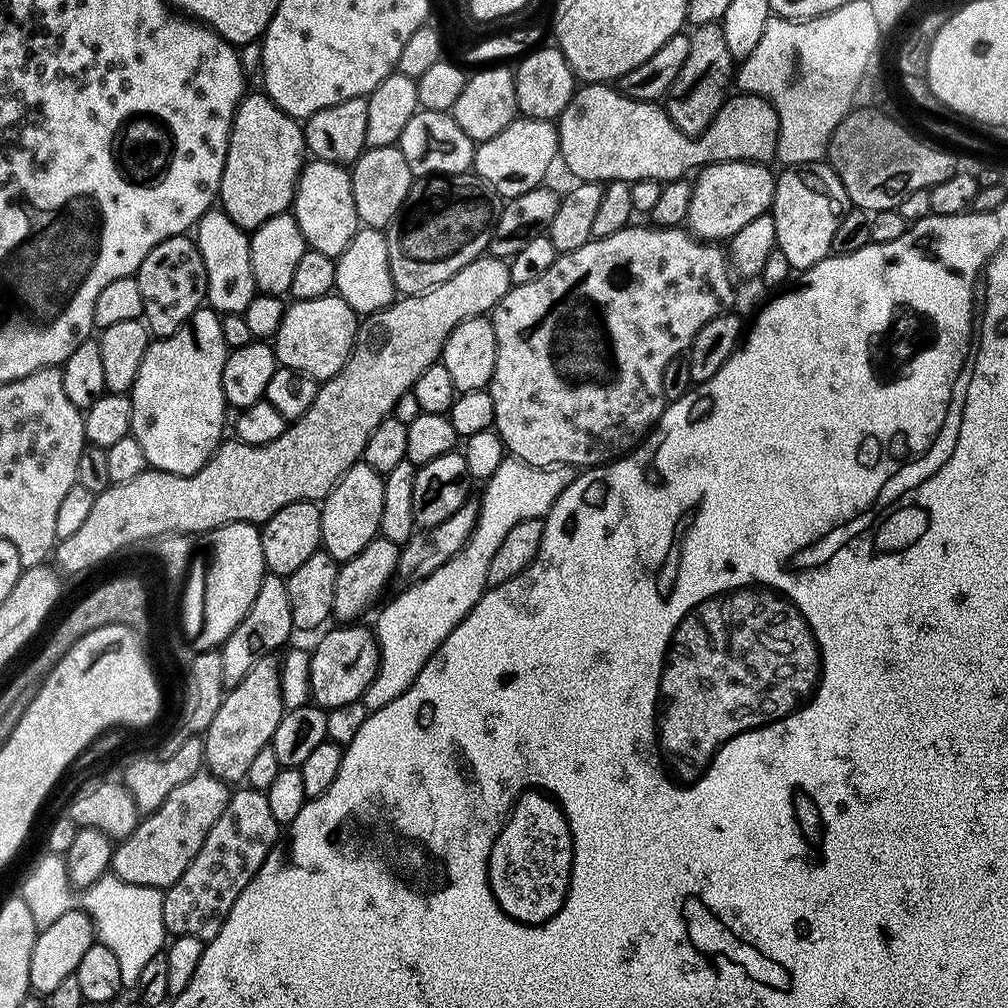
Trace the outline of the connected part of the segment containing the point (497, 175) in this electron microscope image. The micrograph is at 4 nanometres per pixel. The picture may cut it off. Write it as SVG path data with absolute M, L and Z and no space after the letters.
M521 115L509 122L500 133L475 145L474 172L497 197L521 196L545 183L546 169L559 150L557 125L552 120Z

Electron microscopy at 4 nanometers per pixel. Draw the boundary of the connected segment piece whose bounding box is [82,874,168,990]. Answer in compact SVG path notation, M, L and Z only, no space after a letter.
M109 874L83 889L82 896L82 908L92 919L95 939L114 950L114 958L118 958L118 966L122 970L122 989L135 989L138 977L150 958L166 948L168 931L162 922L164 892L150 886L134 886Z

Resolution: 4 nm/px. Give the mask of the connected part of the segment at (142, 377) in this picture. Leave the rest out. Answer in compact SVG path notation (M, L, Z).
M201 306L173 336L149 343L130 393L130 435L141 446L149 469L194 475L222 443L226 401L220 379L230 349L220 322L221 317L211 307Z

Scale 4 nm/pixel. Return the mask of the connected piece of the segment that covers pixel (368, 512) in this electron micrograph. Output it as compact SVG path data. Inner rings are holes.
M357 462L336 482L320 504L320 543L323 551L329 552L338 562L352 560L371 540L376 539L382 518L383 489L384 476L363 462Z

